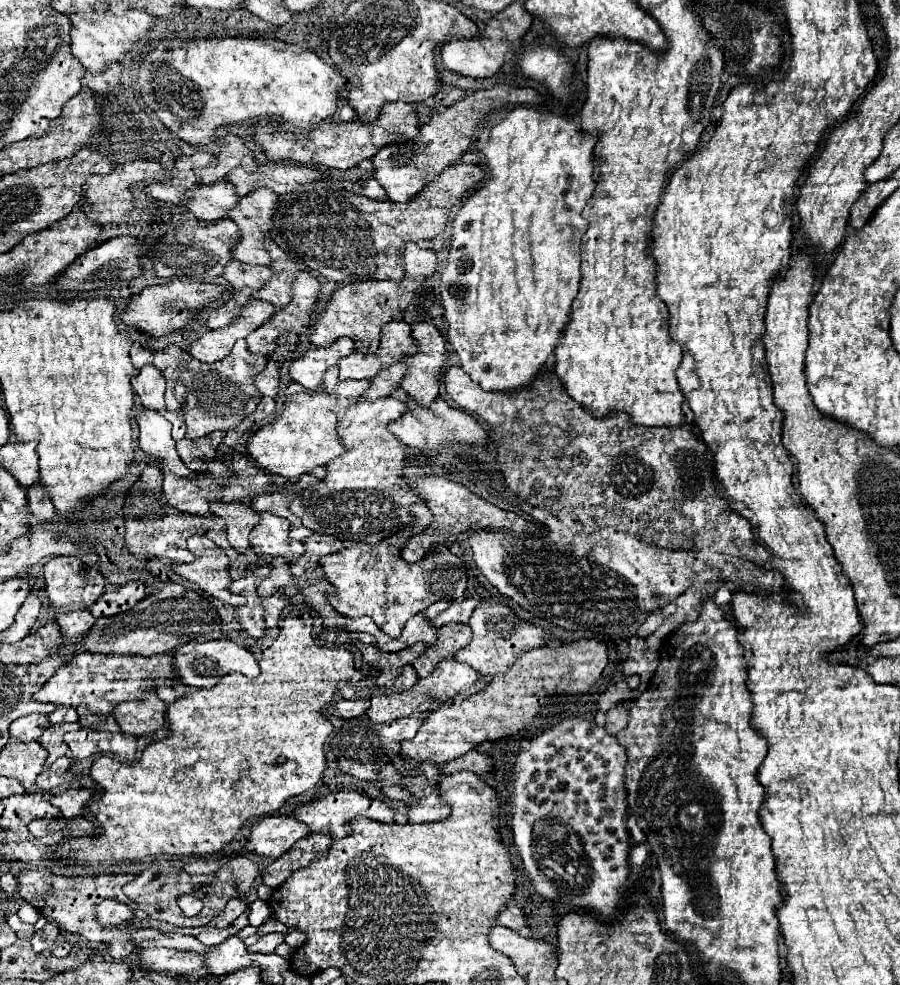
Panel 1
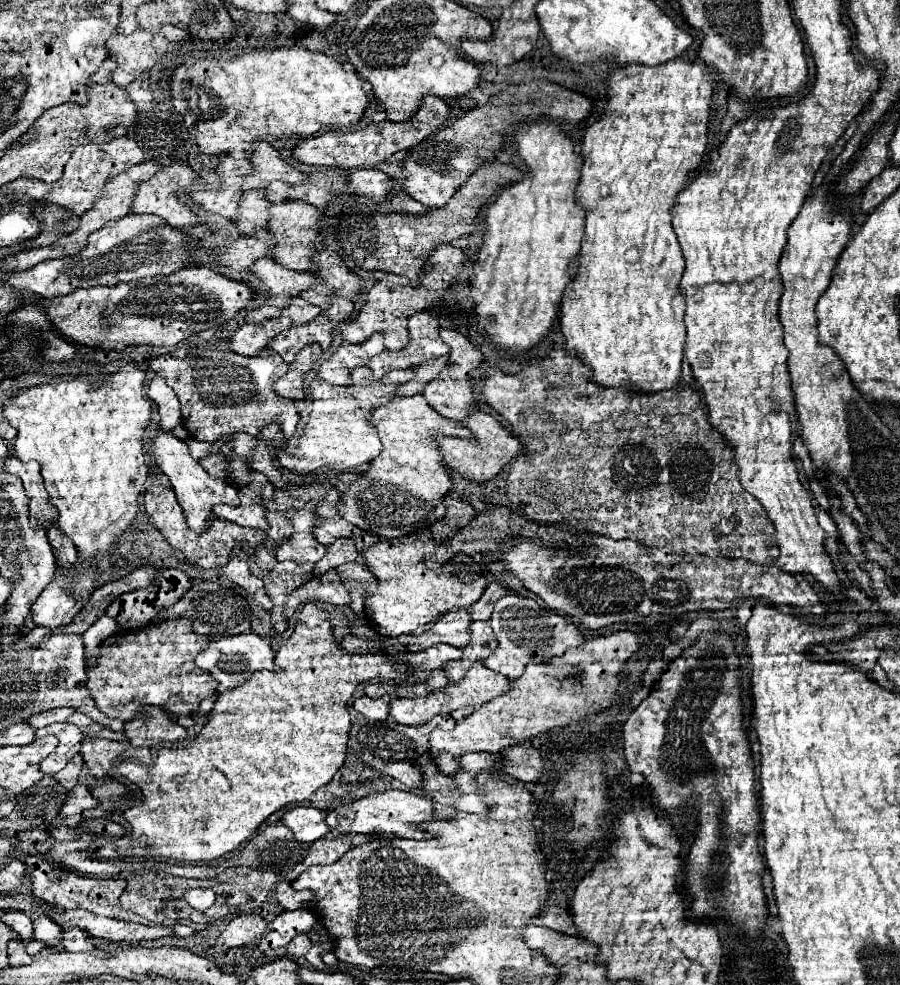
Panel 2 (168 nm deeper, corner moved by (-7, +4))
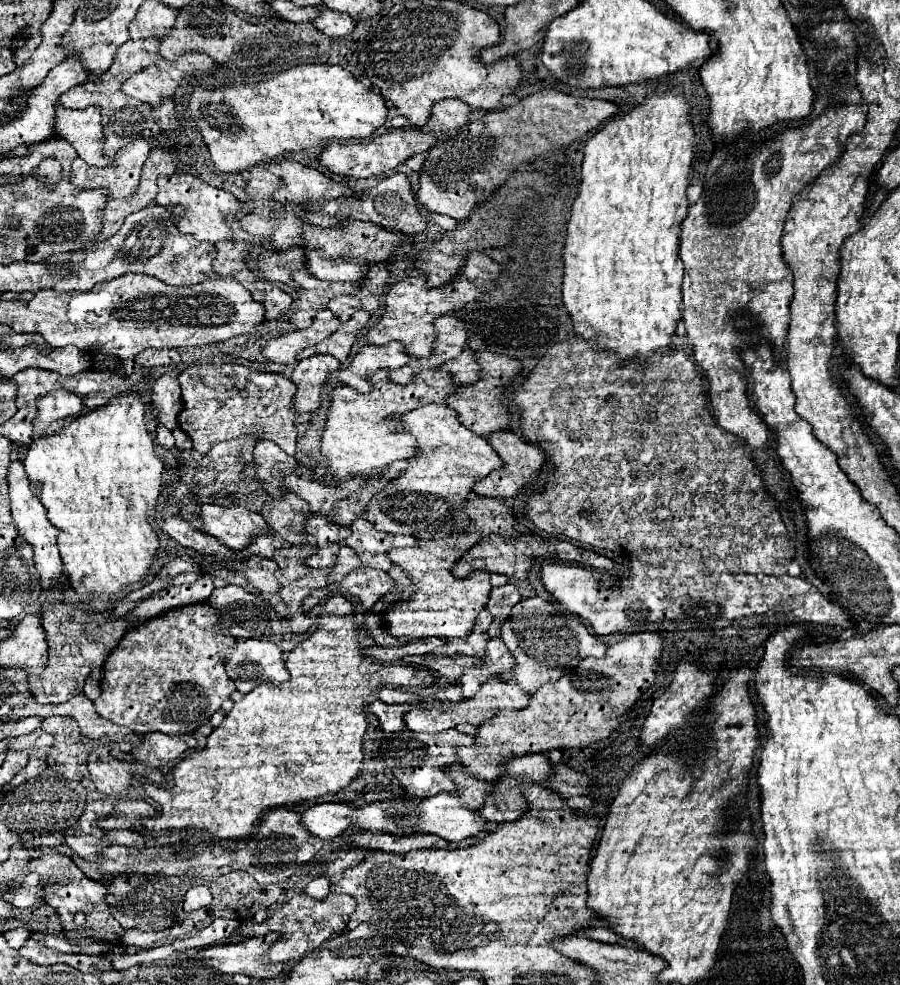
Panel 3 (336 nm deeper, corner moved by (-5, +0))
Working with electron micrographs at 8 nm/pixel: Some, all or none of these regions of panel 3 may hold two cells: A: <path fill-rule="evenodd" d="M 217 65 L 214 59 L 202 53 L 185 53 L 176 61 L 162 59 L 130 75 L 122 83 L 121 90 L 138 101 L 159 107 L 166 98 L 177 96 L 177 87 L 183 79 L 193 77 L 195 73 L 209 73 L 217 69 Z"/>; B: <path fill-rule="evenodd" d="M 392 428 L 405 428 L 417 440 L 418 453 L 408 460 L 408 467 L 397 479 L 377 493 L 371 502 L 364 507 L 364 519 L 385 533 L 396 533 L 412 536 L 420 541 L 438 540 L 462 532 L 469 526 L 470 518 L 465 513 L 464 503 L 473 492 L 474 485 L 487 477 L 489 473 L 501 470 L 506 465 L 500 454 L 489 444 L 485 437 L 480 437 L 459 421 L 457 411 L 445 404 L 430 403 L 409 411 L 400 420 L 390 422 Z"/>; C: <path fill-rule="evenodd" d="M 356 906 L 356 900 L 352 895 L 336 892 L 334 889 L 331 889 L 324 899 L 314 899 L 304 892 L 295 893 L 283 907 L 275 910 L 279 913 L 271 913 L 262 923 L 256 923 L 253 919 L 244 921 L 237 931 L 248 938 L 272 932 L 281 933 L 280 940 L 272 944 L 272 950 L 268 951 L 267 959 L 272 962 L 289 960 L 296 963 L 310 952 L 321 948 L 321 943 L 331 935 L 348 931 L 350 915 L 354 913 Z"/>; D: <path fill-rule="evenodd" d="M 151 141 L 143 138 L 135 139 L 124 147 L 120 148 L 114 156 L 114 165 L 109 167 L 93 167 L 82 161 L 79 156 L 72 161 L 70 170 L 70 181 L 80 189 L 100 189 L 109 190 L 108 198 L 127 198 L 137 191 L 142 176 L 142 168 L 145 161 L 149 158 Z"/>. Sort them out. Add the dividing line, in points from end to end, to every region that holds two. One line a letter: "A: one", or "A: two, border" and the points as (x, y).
A: one
B: one
C: one
D: one

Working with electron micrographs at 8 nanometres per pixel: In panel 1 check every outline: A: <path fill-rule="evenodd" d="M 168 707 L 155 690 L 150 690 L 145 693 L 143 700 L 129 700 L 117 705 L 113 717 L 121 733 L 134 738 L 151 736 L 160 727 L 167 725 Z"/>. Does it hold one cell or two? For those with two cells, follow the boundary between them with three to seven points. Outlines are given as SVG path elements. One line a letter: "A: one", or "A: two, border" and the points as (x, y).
A: one

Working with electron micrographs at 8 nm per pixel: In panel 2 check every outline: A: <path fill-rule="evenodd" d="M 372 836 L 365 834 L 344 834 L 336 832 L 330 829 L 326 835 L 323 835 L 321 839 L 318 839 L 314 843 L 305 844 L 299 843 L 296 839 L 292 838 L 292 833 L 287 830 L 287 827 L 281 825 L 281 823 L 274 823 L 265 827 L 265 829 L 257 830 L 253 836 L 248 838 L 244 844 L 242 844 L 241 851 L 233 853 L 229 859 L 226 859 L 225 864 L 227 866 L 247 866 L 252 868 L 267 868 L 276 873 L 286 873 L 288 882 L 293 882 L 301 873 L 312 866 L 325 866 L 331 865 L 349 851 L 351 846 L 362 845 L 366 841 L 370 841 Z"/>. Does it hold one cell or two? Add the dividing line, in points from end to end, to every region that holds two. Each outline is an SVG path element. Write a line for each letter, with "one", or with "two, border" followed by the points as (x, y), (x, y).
A: two, border (310, 844), (301, 860), (287, 872)

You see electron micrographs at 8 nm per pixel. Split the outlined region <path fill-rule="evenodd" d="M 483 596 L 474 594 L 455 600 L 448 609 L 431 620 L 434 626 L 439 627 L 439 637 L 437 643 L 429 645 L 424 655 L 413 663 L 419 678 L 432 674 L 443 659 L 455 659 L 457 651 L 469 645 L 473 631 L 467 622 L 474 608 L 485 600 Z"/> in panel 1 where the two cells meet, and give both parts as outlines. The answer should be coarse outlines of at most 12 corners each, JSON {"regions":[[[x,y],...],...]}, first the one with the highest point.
{"regions":[[[483,594],[455,600],[431,623],[439,628],[450,622],[467,624]],[[469,625],[439,628],[437,643],[413,663],[418,677],[432,674],[443,659],[455,659],[472,640]]]}

